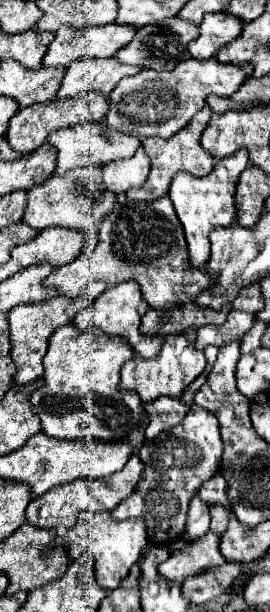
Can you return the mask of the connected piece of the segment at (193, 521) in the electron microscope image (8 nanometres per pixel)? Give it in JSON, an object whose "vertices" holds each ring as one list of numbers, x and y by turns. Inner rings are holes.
{"vertices":[[196,495,196,497,192,497,192,501,190,501,184,537,186,537,188,541,196,541,196,539,200,539,202,535,206,535,208,529,210,529,208,503,204,503,204,501]]}

